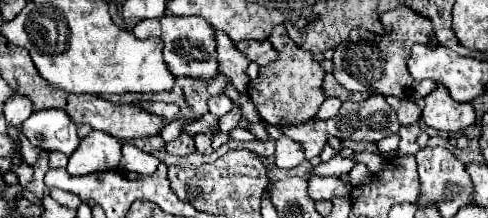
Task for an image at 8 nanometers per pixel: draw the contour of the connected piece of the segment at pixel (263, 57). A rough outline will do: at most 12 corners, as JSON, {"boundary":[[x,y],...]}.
{"boundary":[[269,40],[237,42],[249,60],[265,66],[277,58]]}

